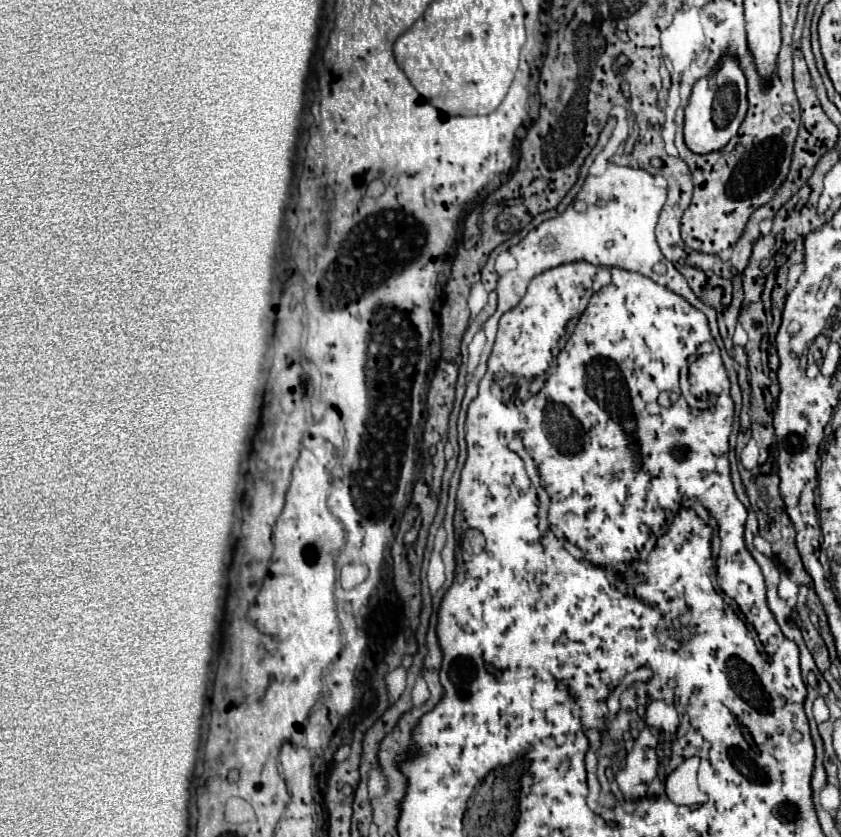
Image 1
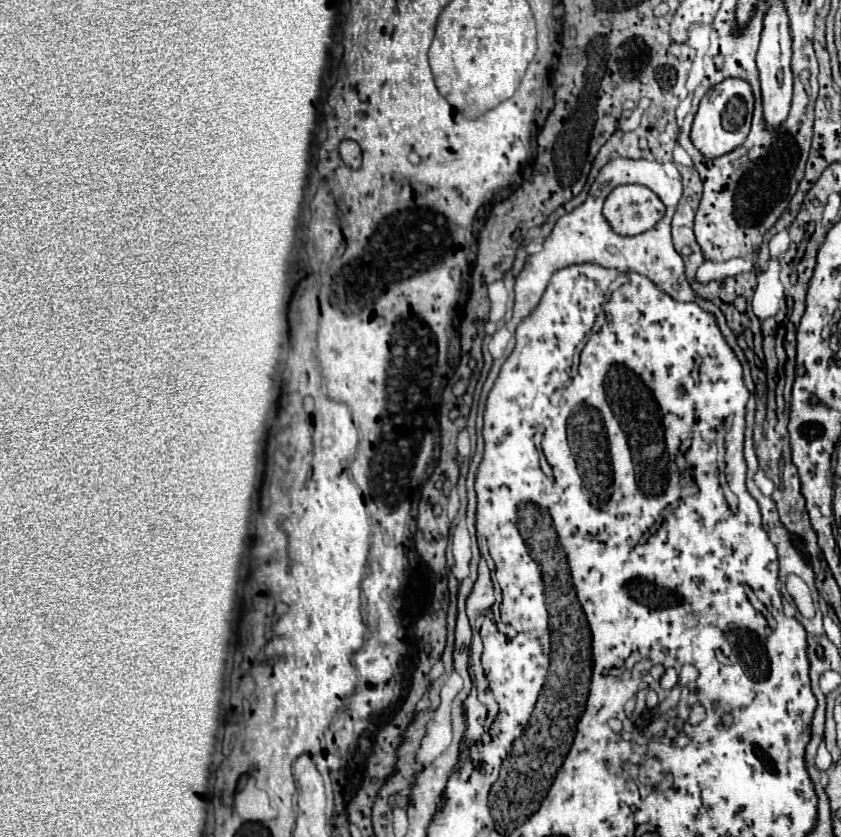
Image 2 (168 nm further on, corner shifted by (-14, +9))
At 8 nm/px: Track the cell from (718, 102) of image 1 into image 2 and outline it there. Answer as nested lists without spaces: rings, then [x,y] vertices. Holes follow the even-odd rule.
[[[728,77],[722,83],[714,85],[710,89],[710,93],[706,93],[702,97],[698,113],[692,123],[690,139],[704,157],[712,159],[712,157],[730,153],[732,149],[740,147],[744,143],[744,139],[748,137],[752,111],[754,111],[754,95],[752,95],[750,83],[744,79],[738,79],[738,77]]]

